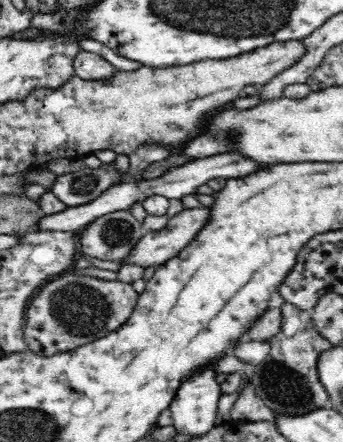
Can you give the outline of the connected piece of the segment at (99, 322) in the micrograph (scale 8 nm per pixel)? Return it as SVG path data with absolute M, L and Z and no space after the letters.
M65 272L46 282L40 293L28 301L25 312L26 322L23 324L23 339L29 350L38 356L50 358L54 354L72 352L72 350L104 338L104 335L120 328L136 308L139 296L140 293L131 284L117 280L105 281L88 276L78 277Z

